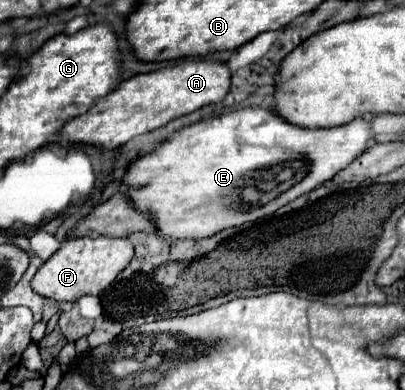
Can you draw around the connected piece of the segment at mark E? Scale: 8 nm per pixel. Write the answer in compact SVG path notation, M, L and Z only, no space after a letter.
M246 107L174 131L154 151L132 161L122 183L128 187L126 195L130 195L130 203L138 211L154 215L160 239L206 239L218 231L268 217L296 197L330 181L368 149L372 135L366 119L354 119L348 125L332 129L302 129L286 123L270 109Z

